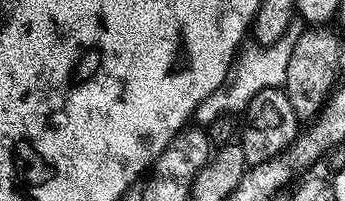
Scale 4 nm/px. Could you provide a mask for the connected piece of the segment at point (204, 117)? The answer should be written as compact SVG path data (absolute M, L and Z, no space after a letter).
M300 20L292 21L278 41L268 46L269 53L261 53L261 46L250 45L251 47L242 48L236 57L234 57L231 68L228 69L227 77L211 93L203 103L196 108L194 120L201 127L208 127L214 121L226 117L233 117L244 114L247 106L250 105L251 99L265 88L280 89L287 79L287 59L291 59L291 51L295 43L301 37L303 25Z

